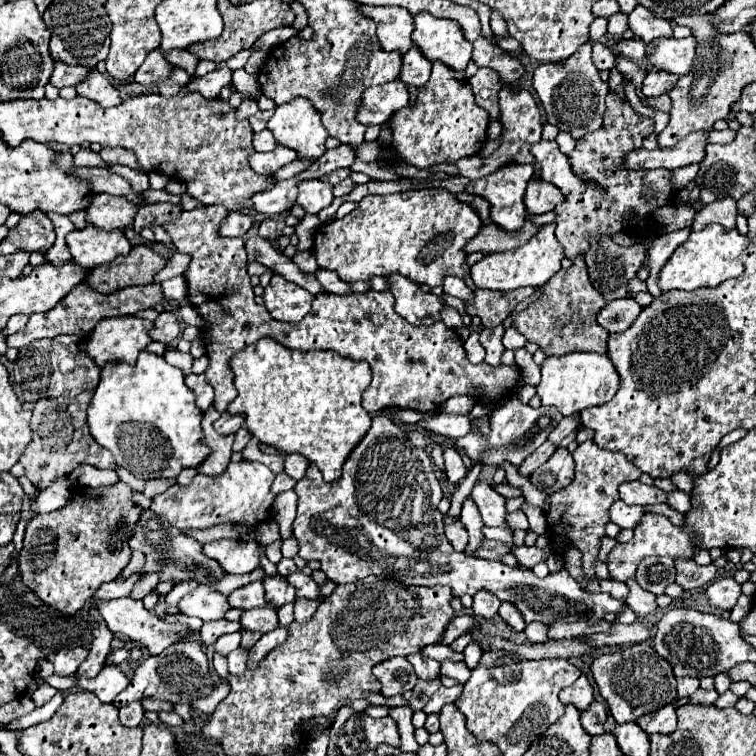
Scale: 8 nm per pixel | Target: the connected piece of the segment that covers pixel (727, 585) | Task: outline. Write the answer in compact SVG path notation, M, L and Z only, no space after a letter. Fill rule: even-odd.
M722 577L708 585L706 597L720 609L732 609L740 597L740 585L734 581L734 577Z

